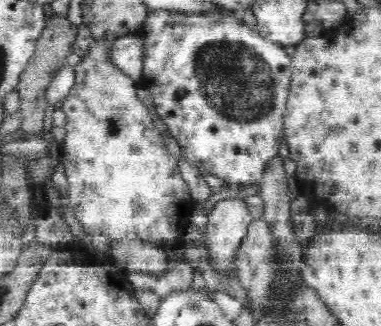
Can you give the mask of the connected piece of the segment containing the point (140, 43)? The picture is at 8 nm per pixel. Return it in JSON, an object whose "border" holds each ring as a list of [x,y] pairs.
{"border":[[[140,30],[138,32],[121,35],[115,39],[112,59],[132,77],[135,82],[144,77],[147,58],[147,39]]]}

